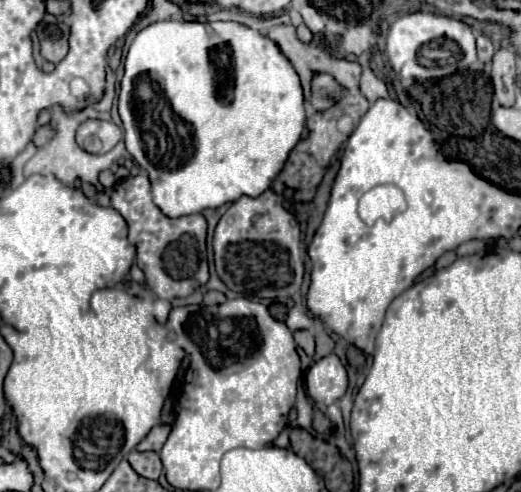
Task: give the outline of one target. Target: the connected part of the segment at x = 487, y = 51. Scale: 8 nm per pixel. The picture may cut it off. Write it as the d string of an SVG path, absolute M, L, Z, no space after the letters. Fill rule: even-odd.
M479 35L477 37L477 53L479 53L479 61L483 65L489 65L491 63L491 57L495 53L495 47L491 43L491 39L487 35Z

